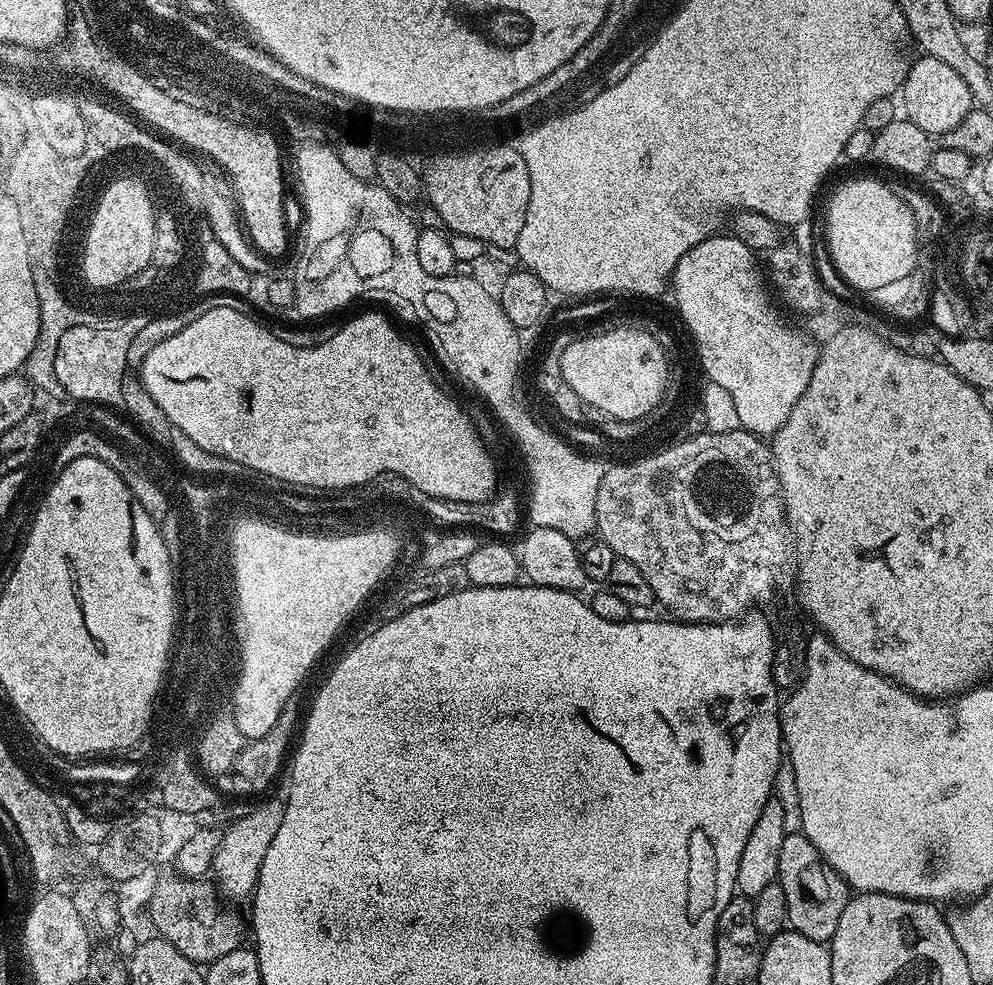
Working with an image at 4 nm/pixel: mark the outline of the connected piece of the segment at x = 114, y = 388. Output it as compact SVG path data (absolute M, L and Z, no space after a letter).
M131 311L128 315L119 317L109 324L95 327L76 326L66 330L60 336L52 350L50 370L53 379L70 394L76 402L93 402L110 408L120 408L124 405L124 372L128 369L128 350L133 346L134 338L143 333L145 323L139 320L140 315Z

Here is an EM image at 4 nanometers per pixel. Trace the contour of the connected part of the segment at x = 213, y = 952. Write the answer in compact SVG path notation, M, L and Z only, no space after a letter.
M179 874L171 875L157 882L148 900L148 912L152 915L153 926L160 931L157 932L159 939L170 942L198 966L213 964L222 954L230 954L230 950L241 947L244 932L246 936L245 921L243 924L238 913L223 908L216 901L217 889L203 879L187 880Z

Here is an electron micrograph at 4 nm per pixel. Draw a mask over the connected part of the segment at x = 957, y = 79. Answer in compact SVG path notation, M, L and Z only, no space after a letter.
M921 55L920 60L916 60L907 65L906 75L902 85L904 92L904 112L903 115L914 122L922 131L928 133L929 137L939 138L946 130L954 130L962 118L971 112L974 107L972 92L962 75L946 66L945 62L940 62L934 57Z

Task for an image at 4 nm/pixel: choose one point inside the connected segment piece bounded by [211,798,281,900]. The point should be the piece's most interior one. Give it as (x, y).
(242, 850)

